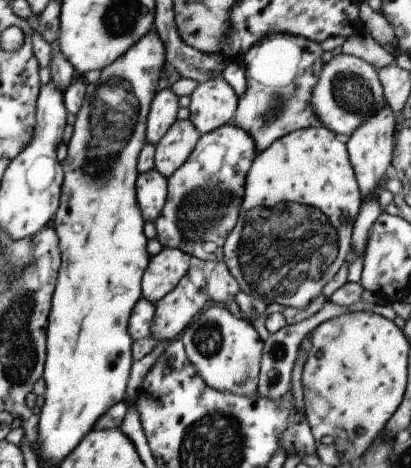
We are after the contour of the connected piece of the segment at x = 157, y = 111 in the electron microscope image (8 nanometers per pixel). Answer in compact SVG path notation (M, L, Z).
M171 88L157 91L147 115L147 142L156 145L166 135L170 126L178 119L178 96Z

